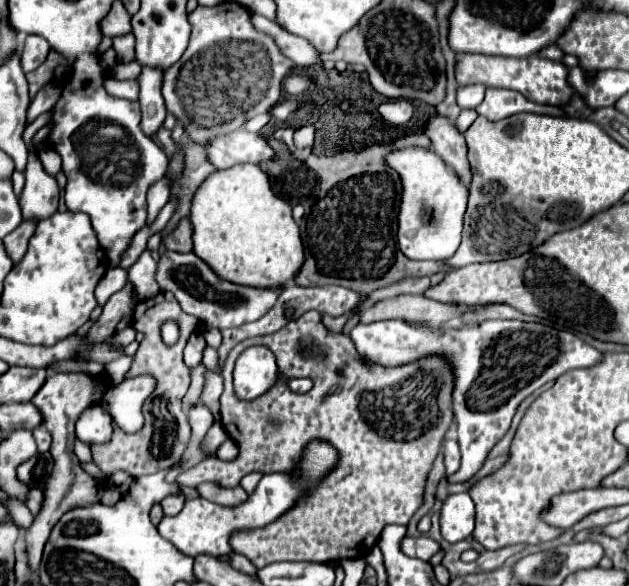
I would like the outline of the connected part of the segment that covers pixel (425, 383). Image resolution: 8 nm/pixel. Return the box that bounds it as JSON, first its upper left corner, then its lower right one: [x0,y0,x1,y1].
[176,312,456,568]

